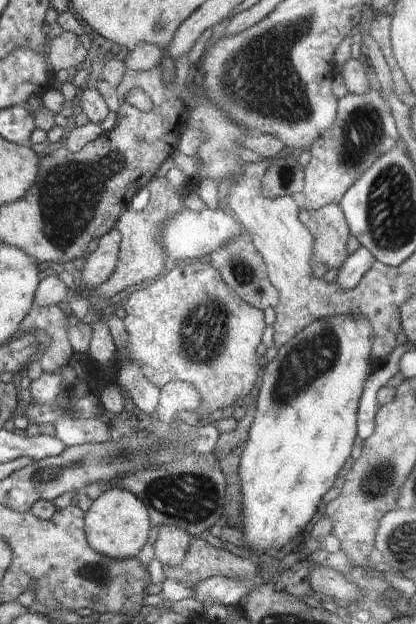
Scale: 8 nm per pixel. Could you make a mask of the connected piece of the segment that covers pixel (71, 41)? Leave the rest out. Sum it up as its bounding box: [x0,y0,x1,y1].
[46,31,90,74]

